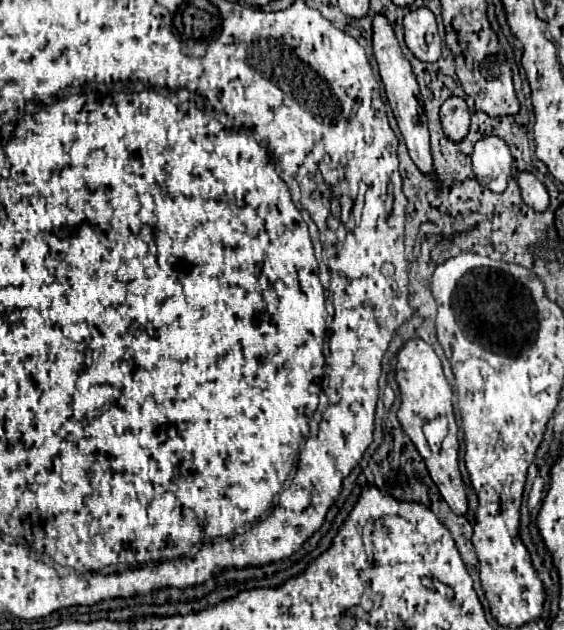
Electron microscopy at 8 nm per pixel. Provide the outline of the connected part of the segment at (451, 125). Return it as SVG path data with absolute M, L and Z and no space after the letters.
M450 96L440 108L440 120L444 134L450 140L460 142L468 134L468 126L470 126L470 108L464 102L464 98Z

